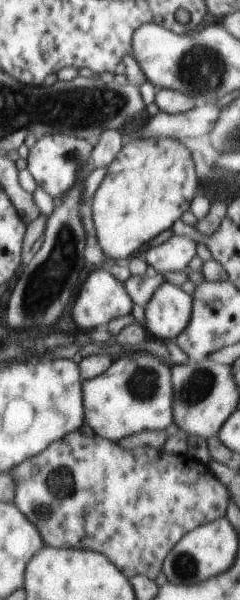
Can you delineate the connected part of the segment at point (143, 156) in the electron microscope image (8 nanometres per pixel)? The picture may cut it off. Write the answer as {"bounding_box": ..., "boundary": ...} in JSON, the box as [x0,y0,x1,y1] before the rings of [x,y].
{"bounding_box":[89,138,197,263],"boundary":[[[128,138],[111,160],[103,182],[89,198],[95,237],[106,260],[123,263],[145,242],[170,228],[188,210],[197,176],[189,152],[177,139]]]}

